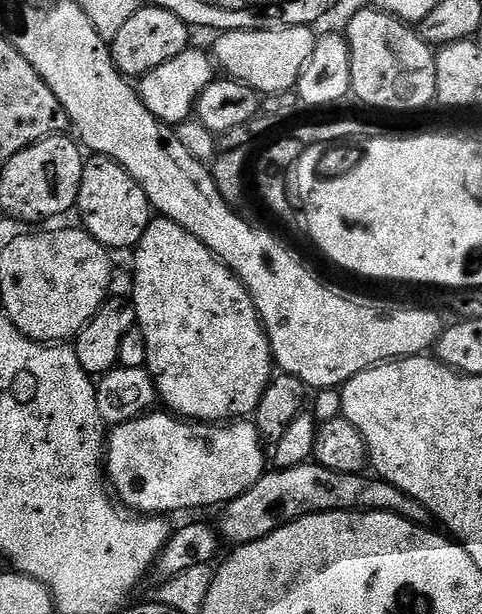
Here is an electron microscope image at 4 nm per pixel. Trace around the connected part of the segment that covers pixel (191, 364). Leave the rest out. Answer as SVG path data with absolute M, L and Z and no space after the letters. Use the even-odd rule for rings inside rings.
M156 216L145 227L145 235L141 235L139 244L133 250L135 256L135 319L137 328L145 335L145 347L147 348L146 370L155 382L155 391L160 402L164 401L166 408L172 414L183 419L190 419L195 423L234 423L240 419L247 419L254 414L255 409L261 403L261 395L267 390L267 384L271 382L273 376L273 358L271 355L271 344L267 338L267 333L263 330L263 323L259 320L258 313L255 312L255 304L247 293L246 285L239 282L239 278L201 243L185 227L173 223L167 217Z

